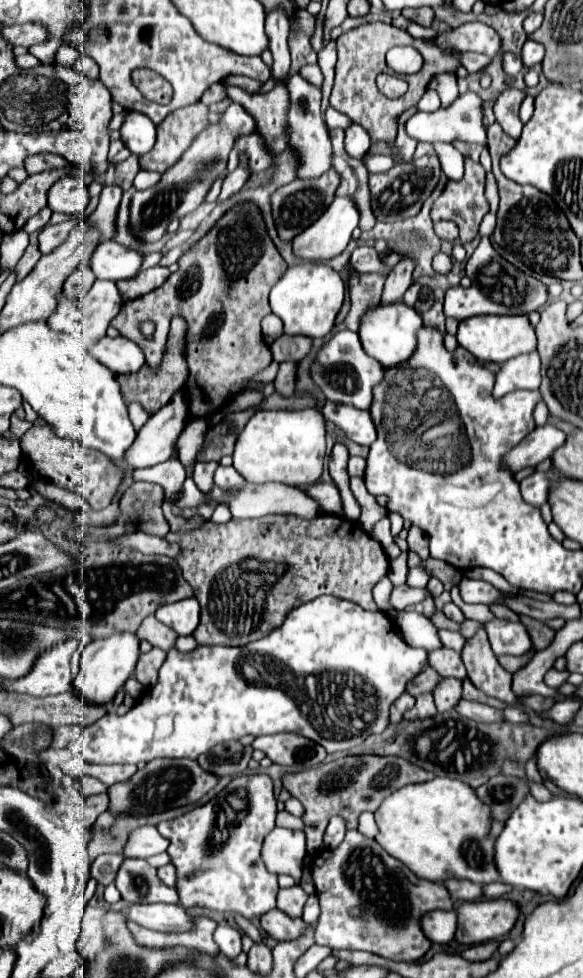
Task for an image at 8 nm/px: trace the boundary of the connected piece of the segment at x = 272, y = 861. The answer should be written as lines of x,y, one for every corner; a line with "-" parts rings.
274,828
262,844
262,860
274,874
290,874
297,884
302,878
300,862
306,854
306,836
302,830

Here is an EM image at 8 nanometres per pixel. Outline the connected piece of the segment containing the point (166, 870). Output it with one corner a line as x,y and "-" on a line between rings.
166,864
166,866
158,868
158,876
166,886
174,886
176,888
176,868
172,864

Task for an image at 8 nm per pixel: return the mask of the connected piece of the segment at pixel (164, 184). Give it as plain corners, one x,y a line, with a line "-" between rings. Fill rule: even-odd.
234,102
222,114
222,120
218,124
210,124
210,128
206,128
206,132
202,132
186,150
186,156
182,156
182,160
178,160
174,168
162,174
162,180
156,186
148,190
136,190
130,200
130,230
136,236
136,240
158,242
166,234
170,220
182,218
196,210
202,204
206,192
210,190
214,178
220,172
224,172
234,140
240,134
252,132
256,132
256,120
240,104

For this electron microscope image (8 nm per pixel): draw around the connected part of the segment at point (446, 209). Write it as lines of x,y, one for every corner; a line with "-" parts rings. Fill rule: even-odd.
464,156
464,176
462,176
462,180
448,178
442,194
432,204
432,212
430,212
432,220
444,220
446,218
446,220
456,222
456,226
460,228
460,242
468,242
478,234
480,220
490,210
488,200
484,196
484,180
486,180
486,172
484,172
482,164

